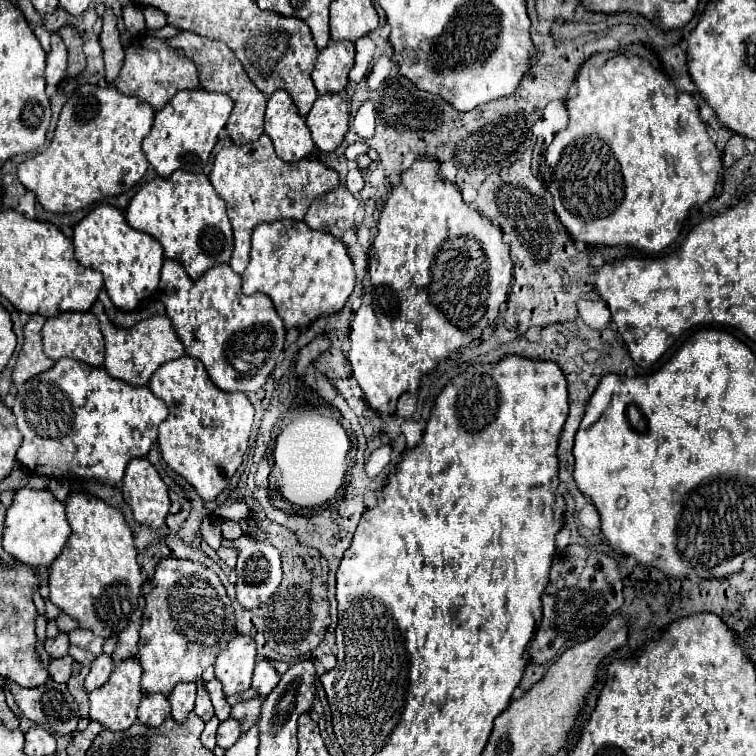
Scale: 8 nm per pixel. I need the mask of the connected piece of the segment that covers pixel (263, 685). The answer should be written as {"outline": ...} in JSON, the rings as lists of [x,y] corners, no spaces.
{"outline":[[[258,661],[256,669],[254,669],[254,677],[252,677],[252,689],[256,689],[262,697],[266,697],[280,681],[280,675],[276,673],[276,669],[272,667],[270,661]]]}

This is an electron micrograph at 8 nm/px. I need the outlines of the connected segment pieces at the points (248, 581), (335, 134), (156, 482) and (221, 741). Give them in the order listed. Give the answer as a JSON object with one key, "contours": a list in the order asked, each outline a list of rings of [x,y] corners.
{"contours":[[[[242,535],[236,541],[228,541],[228,547],[236,547],[240,551],[238,553],[238,563],[236,563],[236,573],[238,573],[236,597],[238,597],[238,603],[244,609],[256,609],[274,595],[274,591],[278,589],[278,585],[282,581],[280,553],[270,543],[256,541],[254,537],[248,537],[248,535]]],[[[338,93],[320,95],[310,109],[306,123],[312,133],[312,141],[320,151],[334,151],[348,131],[348,101]]],[[[132,459],[122,479],[124,501],[132,507],[134,519],[150,527],[162,527],[170,509],[166,483],[146,459]]],[[[234,717],[220,723],[216,741],[222,749],[230,749],[238,741],[238,737],[240,737],[240,725],[238,725],[238,721],[234,721]]]]}

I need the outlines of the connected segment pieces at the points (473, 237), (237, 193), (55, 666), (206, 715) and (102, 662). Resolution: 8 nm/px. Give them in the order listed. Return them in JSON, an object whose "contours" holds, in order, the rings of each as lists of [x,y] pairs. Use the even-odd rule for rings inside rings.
{"contours":[[[[420,159],[420,161],[414,161],[412,167],[402,173],[402,183],[396,189],[392,189],[390,195],[388,195],[388,201],[386,201],[384,211],[382,211],[380,221],[378,221],[378,235],[376,235],[376,239],[370,247],[370,271],[368,273],[370,273],[368,275],[370,279],[368,279],[368,287],[364,287],[364,301],[362,301],[362,307],[354,313],[352,327],[350,327],[348,361],[350,361],[352,371],[354,371],[352,375],[358,381],[358,385],[362,387],[364,399],[368,401],[368,405],[378,413],[396,413],[396,403],[398,403],[398,397],[402,393],[414,395],[420,387],[420,379],[428,371],[432,371],[440,361],[448,359],[450,353],[456,353],[462,347],[470,345],[474,339],[480,339],[484,329],[494,323],[494,319],[498,317],[500,305],[508,299],[508,287],[510,287],[510,281],[512,281],[512,261],[510,261],[510,249],[502,241],[502,231],[492,223],[484,223],[482,217],[478,213],[474,213],[462,201],[458,187],[440,177],[438,161]]],[[[262,133],[260,139],[248,145],[228,143],[226,147],[222,147],[214,157],[210,181],[228,207],[228,217],[234,229],[234,251],[230,267],[238,275],[242,275],[248,265],[250,233],[258,223],[272,223],[278,219],[302,221],[314,197],[326,193],[326,189],[334,189],[336,185],[340,185],[338,173],[324,167],[316,159],[300,159],[294,163],[278,159],[274,153],[274,145],[266,133]]],[[[69,655],[58,657],[58,659],[50,659],[50,663],[48,663],[50,679],[54,679],[56,683],[66,683],[72,675],[73,661],[73,658]]],[[[198,679],[196,685],[198,685],[198,695],[196,695],[194,713],[196,713],[198,717],[202,717],[204,721],[208,721],[208,719],[214,715],[214,709],[212,709],[212,703],[210,703],[210,695],[208,695],[208,691],[206,691],[202,679]]],[[[106,653],[98,655],[98,657],[96,657],[96,661],[94,661],[94,663],[92,663],[92,667],[90,667],[90,675],[86,677],[86,691],[94,691],[96,687],[104,685],[104,683],[108,681],[108,677],[110,677],[112,669],[114,669],[112,657],[110,657],[110,655],[106,655]]]]}

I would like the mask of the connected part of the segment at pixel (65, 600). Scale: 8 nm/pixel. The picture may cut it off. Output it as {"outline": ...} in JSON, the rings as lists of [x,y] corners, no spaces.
{"outline":[[[72,493],[66,499],[66,515],[72,529],[62,553],[50,565],[50,601],[60,607],[66,615],[76,619],[80,627],[92,629],[94,635],[110,637],[118,635],[130,621],[130,615],[138,607],[140,587],[144,583],[140,565],[138,565],[138,551],[134,547],[134,537],[124,521],[120,509],[106,505],[102,499],[88,495],[88,493]]]}

